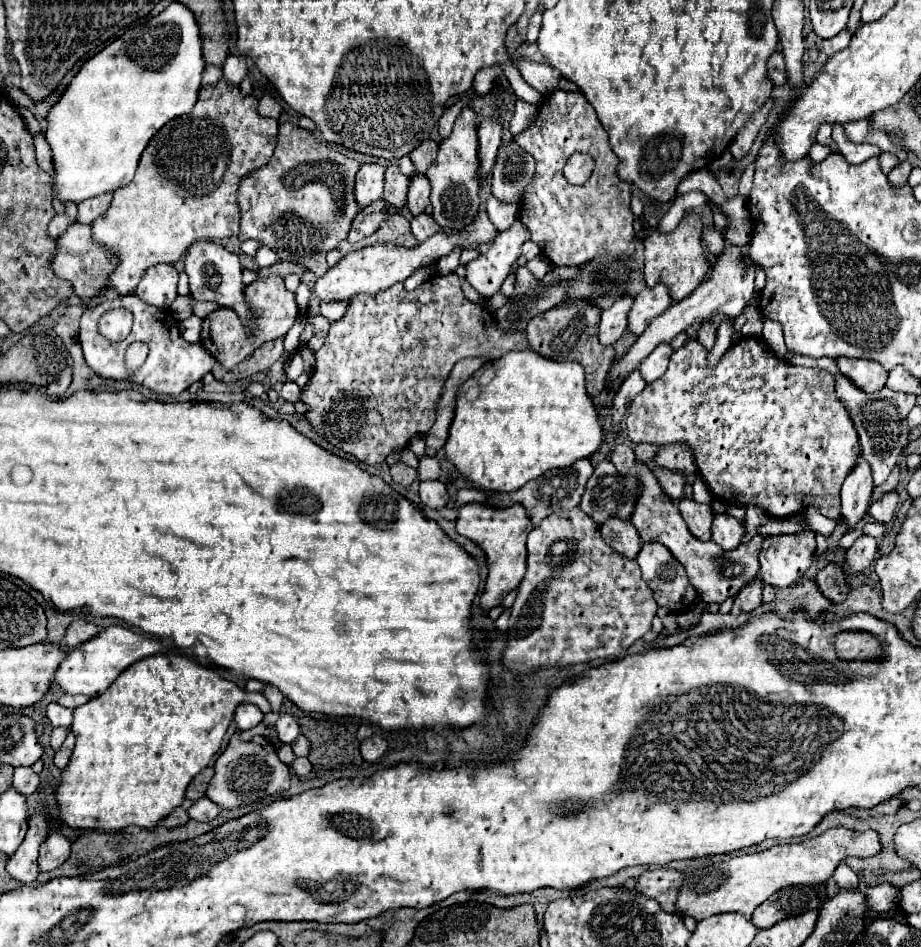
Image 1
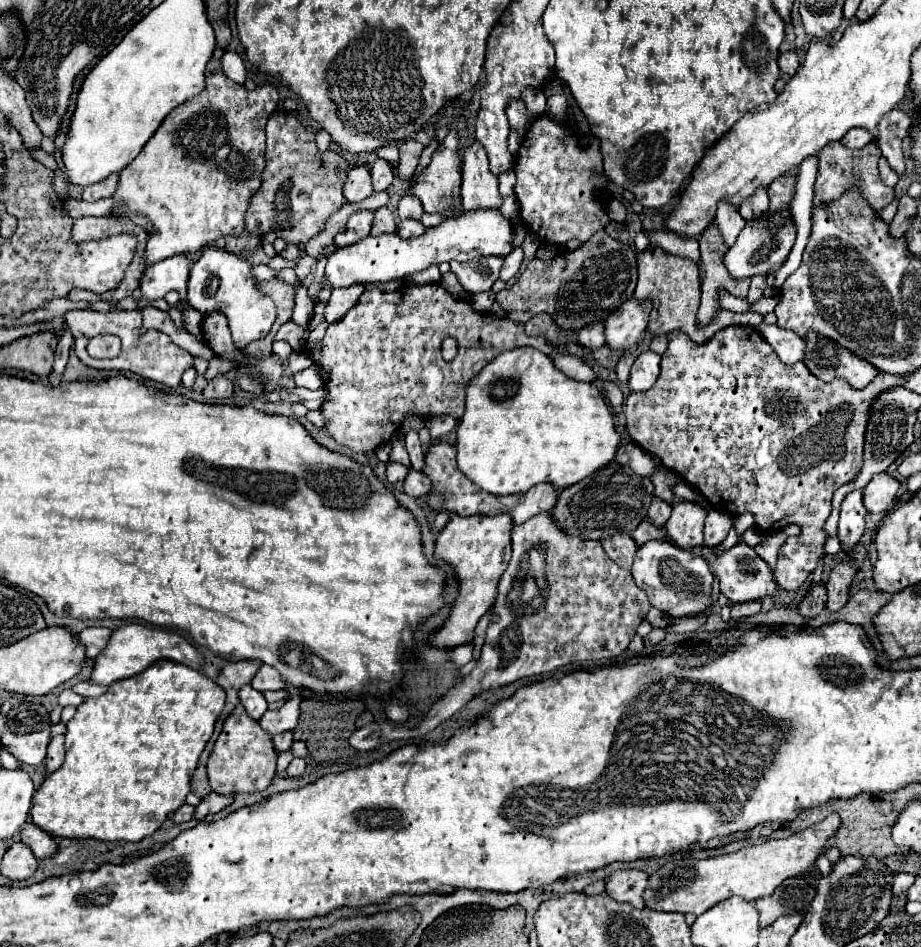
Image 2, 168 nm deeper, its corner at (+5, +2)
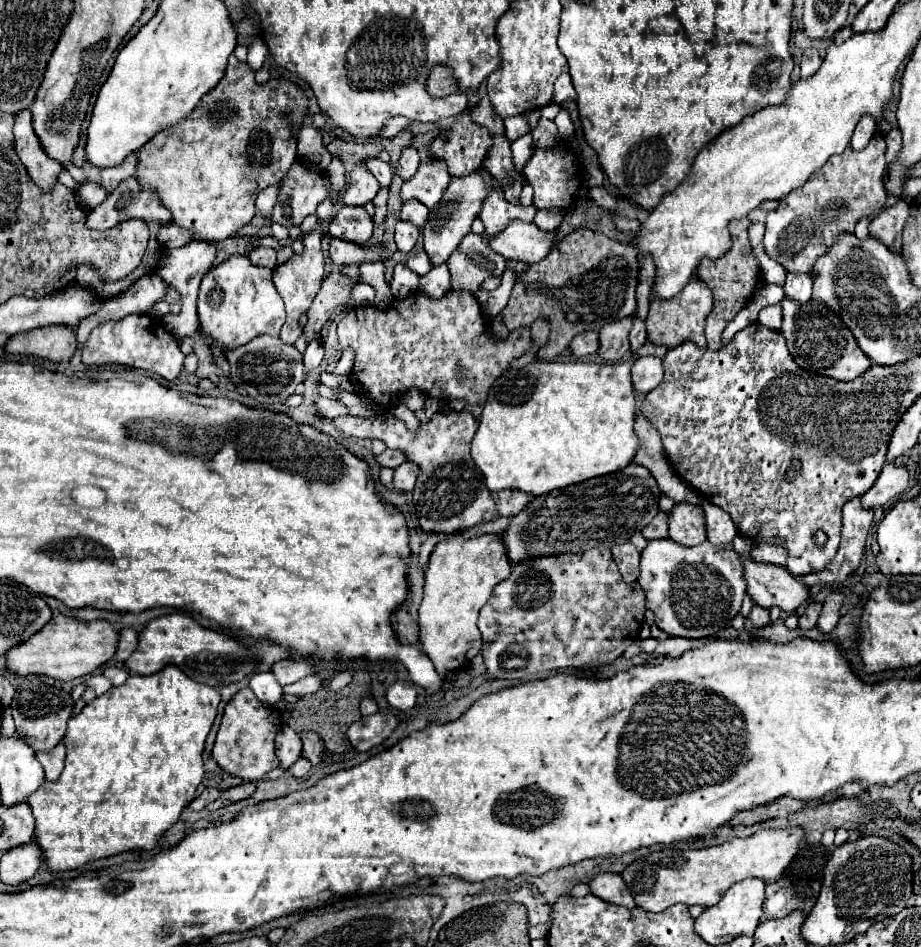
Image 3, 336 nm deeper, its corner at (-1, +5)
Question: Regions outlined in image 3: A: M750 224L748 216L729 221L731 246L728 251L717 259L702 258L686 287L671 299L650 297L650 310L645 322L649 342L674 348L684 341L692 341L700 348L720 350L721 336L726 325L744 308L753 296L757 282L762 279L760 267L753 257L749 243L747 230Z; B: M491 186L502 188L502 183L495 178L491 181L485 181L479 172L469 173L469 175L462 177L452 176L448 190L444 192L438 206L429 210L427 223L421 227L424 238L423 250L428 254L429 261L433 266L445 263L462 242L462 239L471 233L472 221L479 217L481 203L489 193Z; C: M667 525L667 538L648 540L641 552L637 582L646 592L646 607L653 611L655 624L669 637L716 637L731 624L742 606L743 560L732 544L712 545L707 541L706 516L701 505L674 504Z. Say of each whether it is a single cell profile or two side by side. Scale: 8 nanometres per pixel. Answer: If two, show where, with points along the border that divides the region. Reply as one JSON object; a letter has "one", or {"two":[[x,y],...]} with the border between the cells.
{"A":{"two":[[695,275],[707,286],[712,295],[712,306],[704,319],[703,328],[707,347]]},"B":"one","C":{"two":[[667,538],[671,538],[685,546],[695,546],[706,540]]}}

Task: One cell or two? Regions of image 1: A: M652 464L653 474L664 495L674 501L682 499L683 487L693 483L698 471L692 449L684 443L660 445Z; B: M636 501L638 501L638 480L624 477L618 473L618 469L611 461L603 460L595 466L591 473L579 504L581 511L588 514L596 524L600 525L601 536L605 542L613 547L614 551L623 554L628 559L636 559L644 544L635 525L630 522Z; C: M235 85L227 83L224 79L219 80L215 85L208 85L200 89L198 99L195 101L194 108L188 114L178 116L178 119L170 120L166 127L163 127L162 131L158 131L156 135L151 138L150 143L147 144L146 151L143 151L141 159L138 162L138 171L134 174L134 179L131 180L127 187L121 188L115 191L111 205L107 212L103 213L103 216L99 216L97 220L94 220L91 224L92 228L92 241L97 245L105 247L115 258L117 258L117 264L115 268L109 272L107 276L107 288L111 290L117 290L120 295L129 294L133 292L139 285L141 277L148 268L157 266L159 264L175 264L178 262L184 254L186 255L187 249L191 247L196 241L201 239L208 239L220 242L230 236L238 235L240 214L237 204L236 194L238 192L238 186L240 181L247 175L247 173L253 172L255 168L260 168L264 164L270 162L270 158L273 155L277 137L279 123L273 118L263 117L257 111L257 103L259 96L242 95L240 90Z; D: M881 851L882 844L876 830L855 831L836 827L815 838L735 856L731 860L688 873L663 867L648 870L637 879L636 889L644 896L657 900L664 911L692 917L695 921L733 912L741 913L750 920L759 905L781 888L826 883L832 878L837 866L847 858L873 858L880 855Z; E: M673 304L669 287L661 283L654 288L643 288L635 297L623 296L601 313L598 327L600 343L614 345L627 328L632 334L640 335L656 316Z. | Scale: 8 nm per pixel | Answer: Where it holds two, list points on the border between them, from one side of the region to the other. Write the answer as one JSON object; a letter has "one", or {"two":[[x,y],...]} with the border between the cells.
{"A":{"two":[[653,465],[678,469],[684,476],[686,483]]},"B":{"two":[[629,519],[612,516],[600,525]]},"C":"one","D":{"two":[[686,873],[686,879],[680,885],[675,896],[675,907],[681,913]]},"E":{"two":[[634,297],[627,313],[628,327]]}}

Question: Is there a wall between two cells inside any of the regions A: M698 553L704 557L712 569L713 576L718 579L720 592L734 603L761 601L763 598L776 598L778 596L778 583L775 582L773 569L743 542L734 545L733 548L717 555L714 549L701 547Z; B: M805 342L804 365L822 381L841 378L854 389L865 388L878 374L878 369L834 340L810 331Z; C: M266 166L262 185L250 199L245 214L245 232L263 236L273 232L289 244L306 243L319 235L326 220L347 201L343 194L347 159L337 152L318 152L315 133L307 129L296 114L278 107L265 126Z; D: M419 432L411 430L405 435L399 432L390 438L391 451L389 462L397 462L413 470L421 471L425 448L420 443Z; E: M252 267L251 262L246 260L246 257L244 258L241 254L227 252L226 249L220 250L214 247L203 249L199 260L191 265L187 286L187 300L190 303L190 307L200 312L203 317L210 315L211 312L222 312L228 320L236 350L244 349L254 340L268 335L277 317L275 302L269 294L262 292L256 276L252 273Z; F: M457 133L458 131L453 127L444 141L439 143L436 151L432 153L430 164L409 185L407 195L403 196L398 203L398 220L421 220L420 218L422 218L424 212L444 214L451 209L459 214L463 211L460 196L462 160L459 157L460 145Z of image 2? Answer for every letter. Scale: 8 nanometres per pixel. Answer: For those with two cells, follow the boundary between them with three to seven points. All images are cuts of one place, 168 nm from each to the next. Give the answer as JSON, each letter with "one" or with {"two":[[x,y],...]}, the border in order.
{"A":"one","B":"one","C":"one","D":{"two":[[405,435],[405,450],[411,467]]},"E":"one","F":{"two":[[407,194],[414,195],[424,211]]}}

